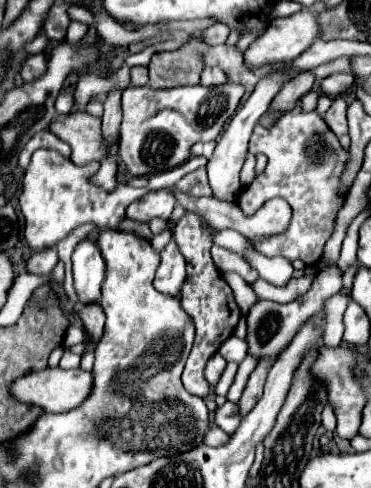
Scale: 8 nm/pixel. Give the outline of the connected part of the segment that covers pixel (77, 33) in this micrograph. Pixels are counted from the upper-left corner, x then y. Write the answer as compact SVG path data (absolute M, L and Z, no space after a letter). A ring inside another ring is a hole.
M73 20L69 24L65 40L71 44L77 44L79 43L79 40L87 34L87 30L89 30L89 26L87 26L87 24Z

